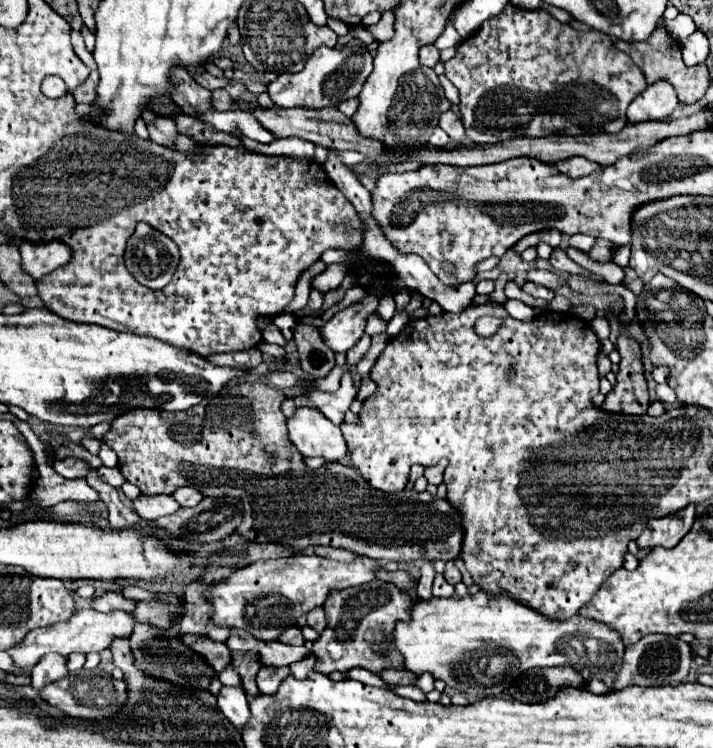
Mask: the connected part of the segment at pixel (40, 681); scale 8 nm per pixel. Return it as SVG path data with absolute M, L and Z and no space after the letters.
M47 654L47 658L41 658L41 662L31 670L31 686L39 692L47 684L65 678L65 674L69 674L65 658L59 658L59 654Z

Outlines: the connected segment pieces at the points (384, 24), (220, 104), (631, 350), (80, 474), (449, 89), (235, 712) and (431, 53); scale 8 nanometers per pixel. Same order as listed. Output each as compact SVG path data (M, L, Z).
M383 12L381 20L375 26L369 26L367 30L377 38L377 40L389 40L393 36L393 24L395 24L395 12Z
M215 90L213 94L215 94L215 110L225 112L225 110L235 110L237 108L225 90Z
M621 334L615 346L621 354L621 362L619 372L615 374L617 382L605 396L603 408L623 414L645 414L649 406L649 390L641 362L641 346L627 334Z
M63 458L63 460L55 460L53 468L65 476L65 478L85 478L89 466L87 462L79 460L79 458Z
M444 75L439 76L440 84L445 92L445 97L451 102L452 105L458 105L460 102L459 92L451 81Z
M223 686L217 700L219 700L221 714L237 730L243 730L245 724L247 724L247 720L249 720L249 702L247 702L247 696L243 694L243 688L241 686L233 686L233 688Z
M433 44L423 46L423 48L419 50L419 62L421 62L423 66L433 68L437 62L441 62L441 58L439 58L439 50L437 50Z

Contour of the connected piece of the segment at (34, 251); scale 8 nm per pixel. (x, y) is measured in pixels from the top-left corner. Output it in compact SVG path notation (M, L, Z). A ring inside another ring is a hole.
M23 240L19 244L19 252L21 252L23 268L27 270L27 274L37 274L33 276L35 280L57 270L59 266L65 266L73 256L73 250L59 240L51 240L51 242Z

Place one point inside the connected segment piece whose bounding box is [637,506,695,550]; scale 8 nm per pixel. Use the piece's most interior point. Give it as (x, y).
(666, 532)

